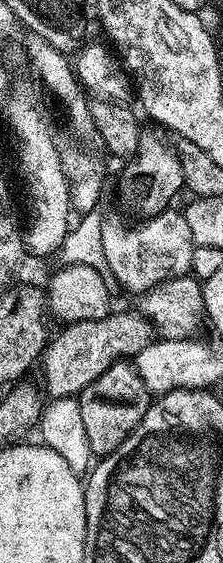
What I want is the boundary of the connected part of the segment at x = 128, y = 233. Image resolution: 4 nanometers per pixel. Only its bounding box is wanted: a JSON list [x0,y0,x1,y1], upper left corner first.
[101,210,196,294]

